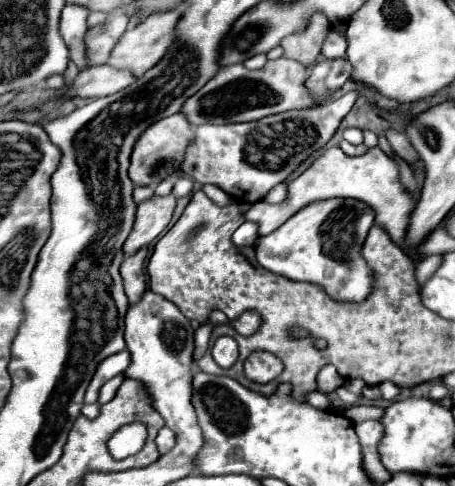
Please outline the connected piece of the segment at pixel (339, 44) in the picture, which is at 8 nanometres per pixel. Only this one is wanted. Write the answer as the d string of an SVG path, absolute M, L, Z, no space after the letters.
M331 31L329 37L323 43L323 55L327 59L343 59L345 57L345 49L347 49L345 39L337 31Z

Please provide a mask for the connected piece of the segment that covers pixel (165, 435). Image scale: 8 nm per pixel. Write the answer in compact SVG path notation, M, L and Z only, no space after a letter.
M163 427L163 429L159 431L159 435L157 435L155 443L157 443L159 455L163 455L163 453L169 453L169 451L173 449L173 445L175 445L175 433L173 433L171 429Z

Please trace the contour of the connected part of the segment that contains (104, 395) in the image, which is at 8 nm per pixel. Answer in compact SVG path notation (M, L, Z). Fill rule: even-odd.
M117 375L117 377L113 377L111 381L107 381L103 387L101 387L101 393L99 393L99 405L103 405L103 403L109 403L113 397L115 397L115 389L119 389L119 385L123 383L123 377L121 375Z

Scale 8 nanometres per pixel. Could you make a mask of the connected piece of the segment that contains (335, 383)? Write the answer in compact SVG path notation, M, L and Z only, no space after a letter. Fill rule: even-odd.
M327 365L323 367L323 371L319 373L319 391L321 393L329 393L329 391L335 391L342 386L344 378L337 373L337 369L333 365Z

